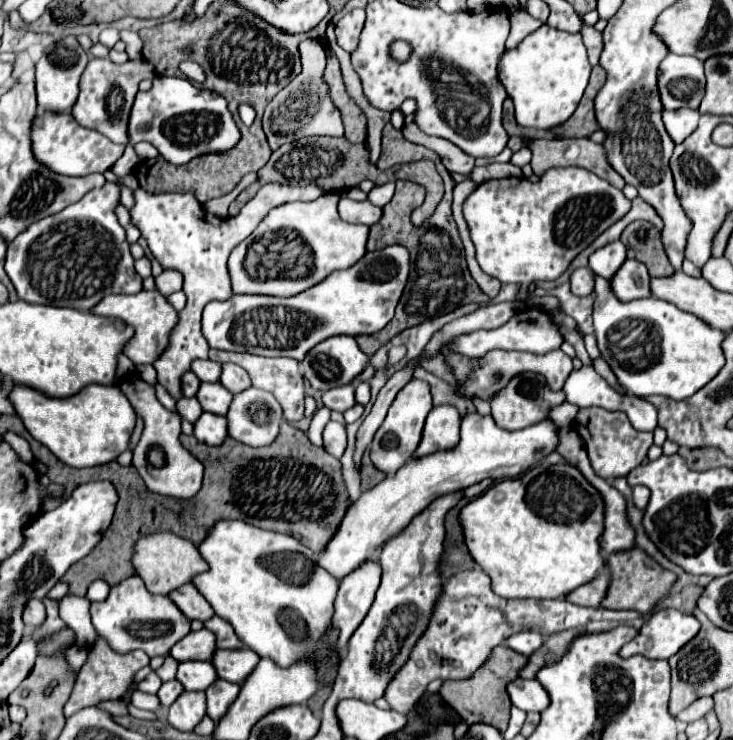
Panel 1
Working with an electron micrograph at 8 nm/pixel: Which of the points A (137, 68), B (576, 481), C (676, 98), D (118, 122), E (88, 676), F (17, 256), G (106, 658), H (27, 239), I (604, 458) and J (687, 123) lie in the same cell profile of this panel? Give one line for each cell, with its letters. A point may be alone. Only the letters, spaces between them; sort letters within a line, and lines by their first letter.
A D
B
C
E G
F H
I
J

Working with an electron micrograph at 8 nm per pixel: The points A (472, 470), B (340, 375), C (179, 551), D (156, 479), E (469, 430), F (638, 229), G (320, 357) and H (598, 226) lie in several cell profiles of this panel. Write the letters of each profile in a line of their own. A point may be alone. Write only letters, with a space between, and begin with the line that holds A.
A E
B G
C
D
F
H

